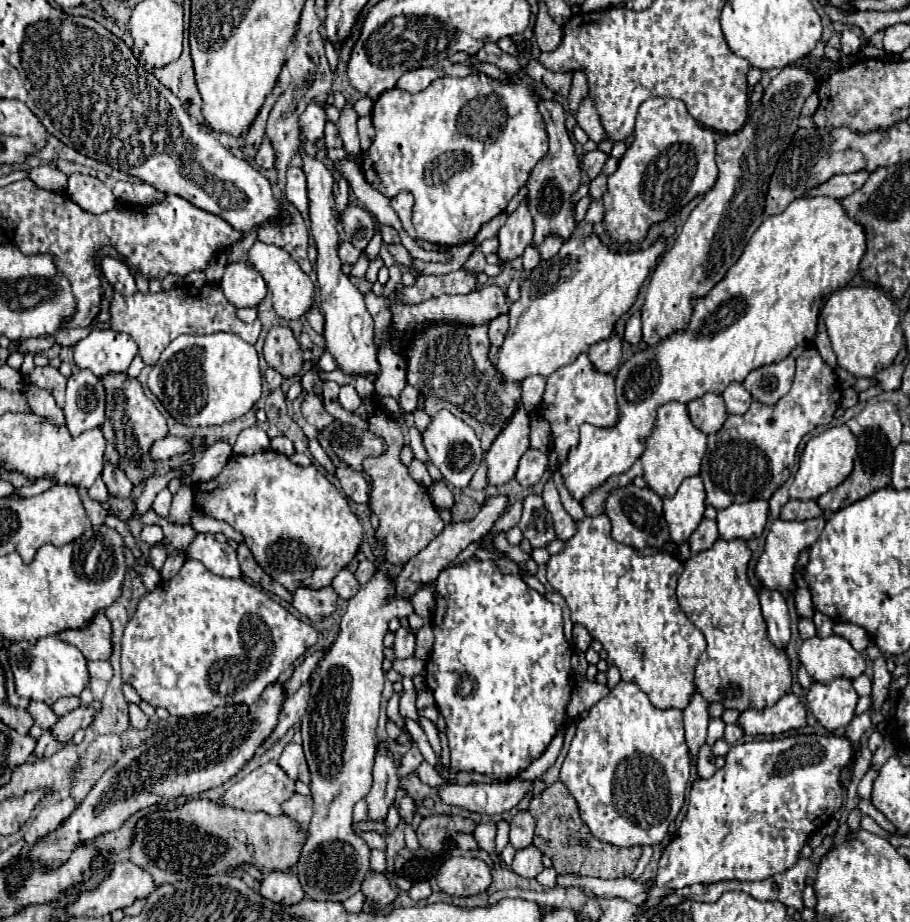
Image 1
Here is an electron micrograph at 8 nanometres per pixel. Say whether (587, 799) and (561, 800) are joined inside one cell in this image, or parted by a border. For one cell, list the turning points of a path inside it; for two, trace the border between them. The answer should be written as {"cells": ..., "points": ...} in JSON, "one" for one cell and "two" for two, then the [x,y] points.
{"cells":"two","points":[[560,780],[576,800],[581,820],[584,820],[589,832],[597,840],[625,848],[629,846],[642,846]]}

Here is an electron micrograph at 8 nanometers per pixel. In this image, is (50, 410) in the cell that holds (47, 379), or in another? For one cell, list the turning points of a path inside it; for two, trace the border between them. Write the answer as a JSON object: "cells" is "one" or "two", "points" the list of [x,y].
{"cells":"two","points":[[26,383],[37,385],[49,391],[56,400],[58,407],[63,408]]}

